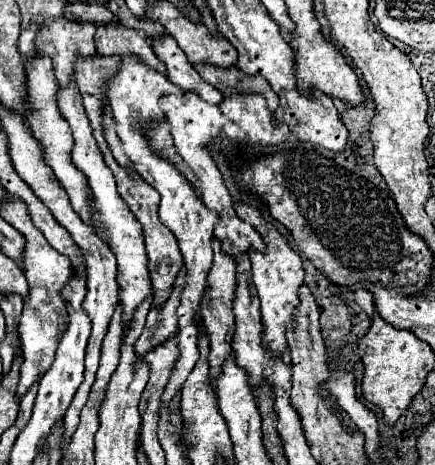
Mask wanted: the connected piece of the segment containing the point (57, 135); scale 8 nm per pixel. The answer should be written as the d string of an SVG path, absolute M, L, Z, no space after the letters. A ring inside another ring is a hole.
M36 56L36 64L24 64L24 66L26 66L26 72L28 72L28 104L32 104L32 108L36 108L36 112L32 112L32 120L28 120L30 130L32 130L34 138L42 144L46 164L54 170L62 188L68 192L72 208L80 214L80 218L86 224L90 224L88 184L86 184L86 176L80 170L76 170L72 160L70 160L72 132L70 132L70 126L62 118L62 114L58 110L58 104L56 104L56 92L58 92L56 90L56 80L52 80L52 72L48 72L48 68L52 68L52 64L48 64L48 60L44 60L42 56Z

